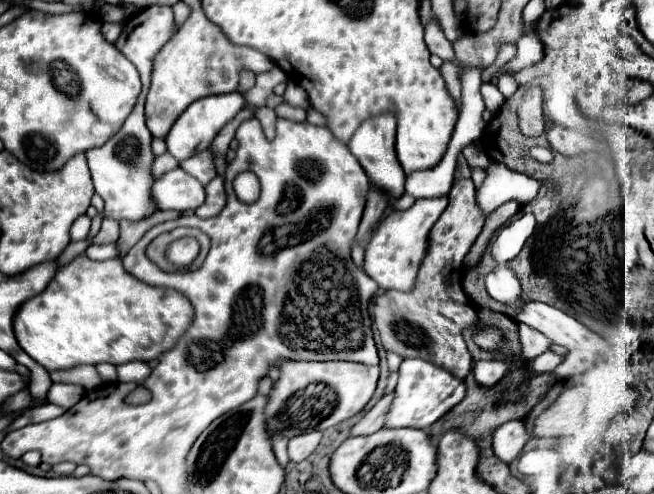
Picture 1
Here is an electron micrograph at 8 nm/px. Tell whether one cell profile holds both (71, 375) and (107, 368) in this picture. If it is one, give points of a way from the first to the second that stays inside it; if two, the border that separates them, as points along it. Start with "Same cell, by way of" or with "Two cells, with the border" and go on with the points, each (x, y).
Two cells, with the border (95, 366), (95, 369), (97, 370), (97, 373), (99, 374), (99, 377), (102, 379), (103, 383)

